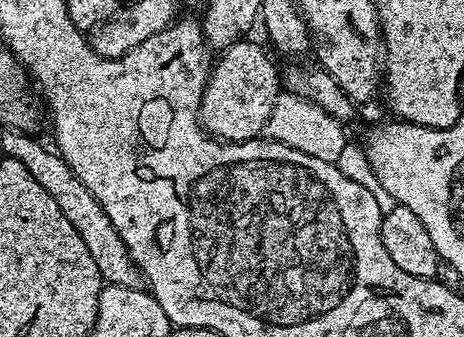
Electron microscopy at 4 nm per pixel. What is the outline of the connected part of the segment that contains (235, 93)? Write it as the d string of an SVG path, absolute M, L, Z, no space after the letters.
M243 40L232 44L227 50L221 51L213 63L210 78L200 100L198 109L198 124L207 134L226 140L233 136L238 140L257 138L265 131L268 116L272 116L272 108L280 93L280 70L274 67L272 59L266 55L266 50L258 42Z

